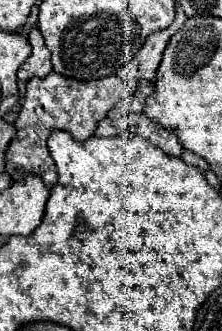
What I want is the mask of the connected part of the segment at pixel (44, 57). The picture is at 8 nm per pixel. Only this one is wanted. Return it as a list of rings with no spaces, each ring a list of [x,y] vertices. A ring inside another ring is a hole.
[[[36,25],[30,29],[28,39],[30,39],[30,45],[32,45],[32,53],[24,61],[24,65],[18,69],[18,79],[20,81],[28,81],[32,77],[46,77],[52,71],[50,51],[48,51],[48,47],[44,43],[44,37],[42,37],[42,33]]]

